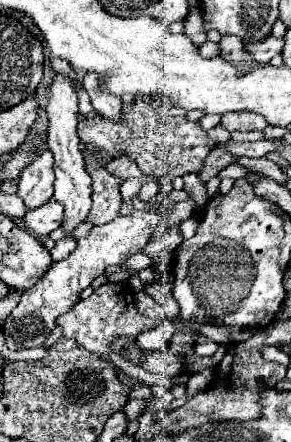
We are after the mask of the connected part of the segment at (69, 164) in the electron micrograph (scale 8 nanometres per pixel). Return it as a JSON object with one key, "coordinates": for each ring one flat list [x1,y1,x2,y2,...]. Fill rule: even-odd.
{"coordinates":[[56,74,52,88,50,88,50,100,48,100,48,148,54,152,54,198,64,206,64,220,62,230,66,238,72,238,72,230,82,224,90,212,92,206,92,180,90,174,84,168,84,158,80,150,80,140,76,132,76,114,78,114,78,98,74,92,74,86,68,78,62,74]]}

